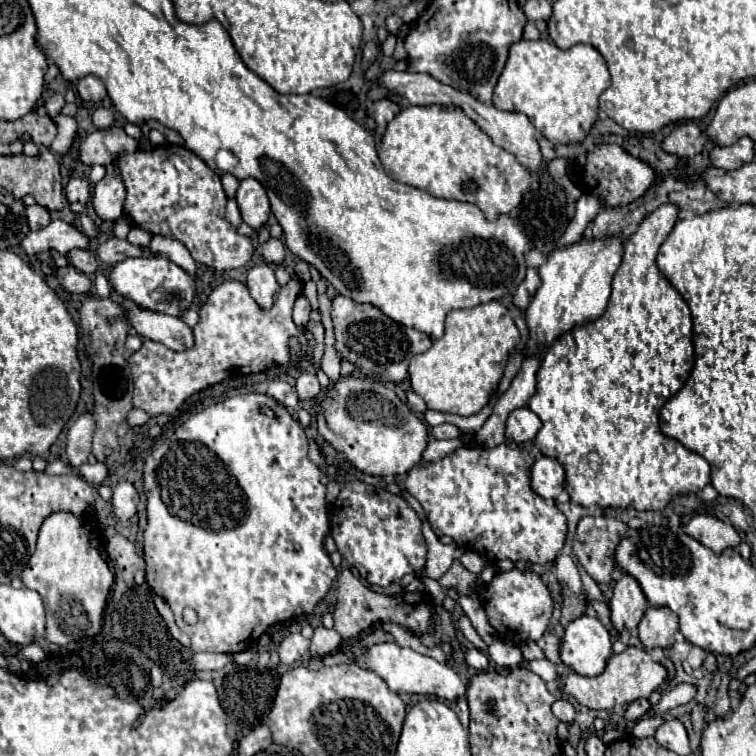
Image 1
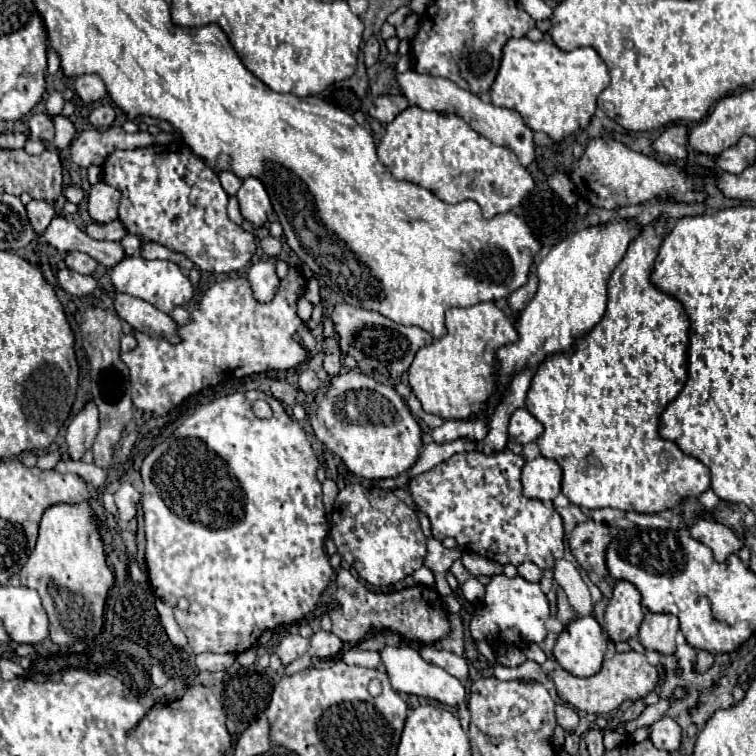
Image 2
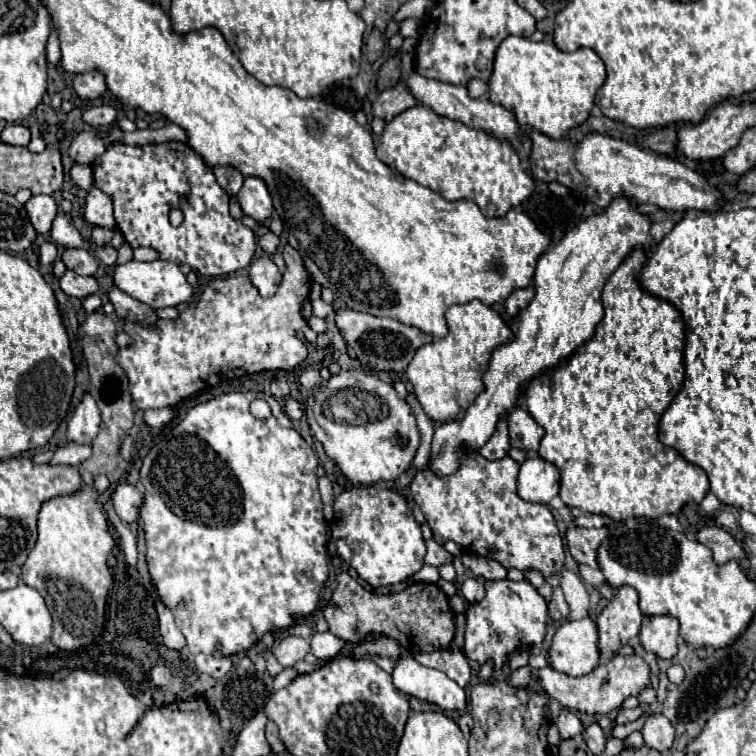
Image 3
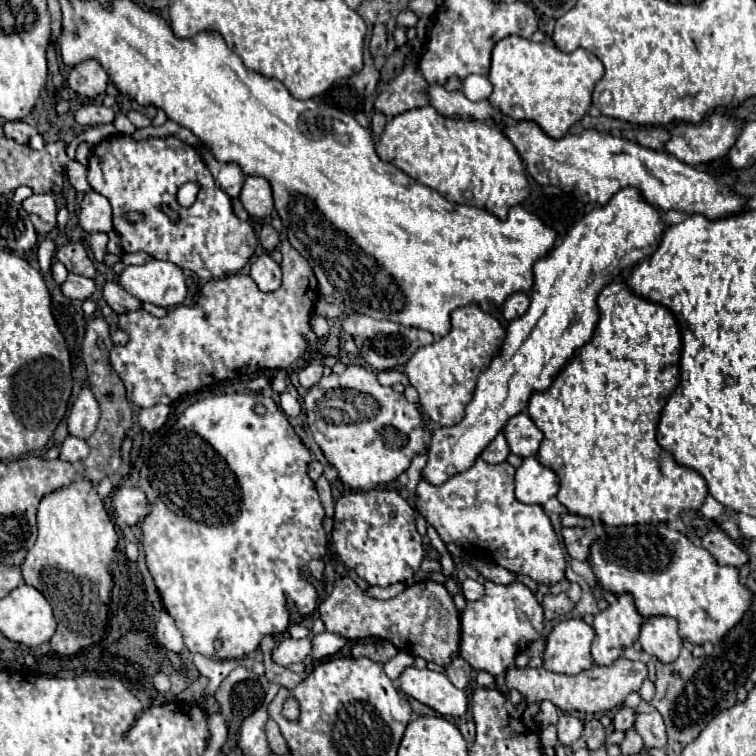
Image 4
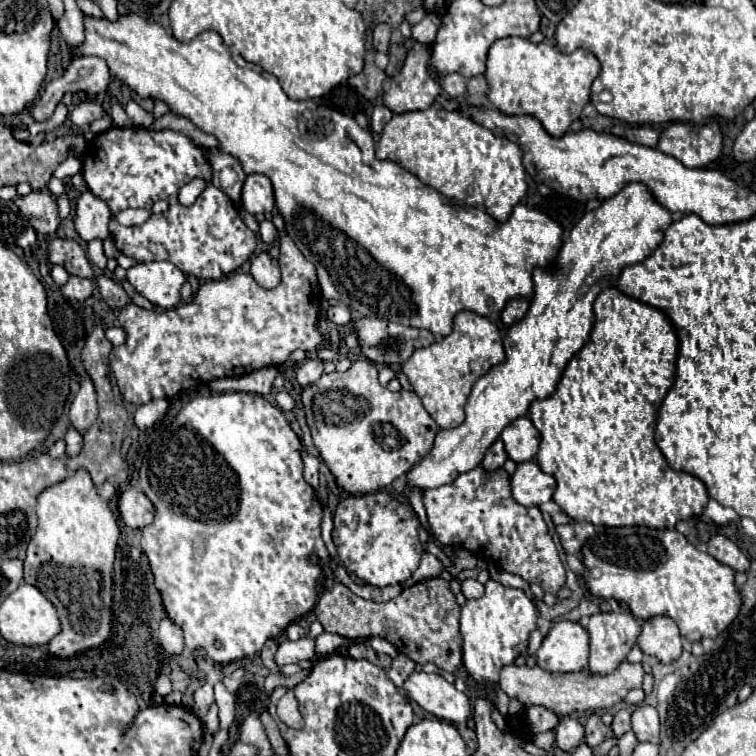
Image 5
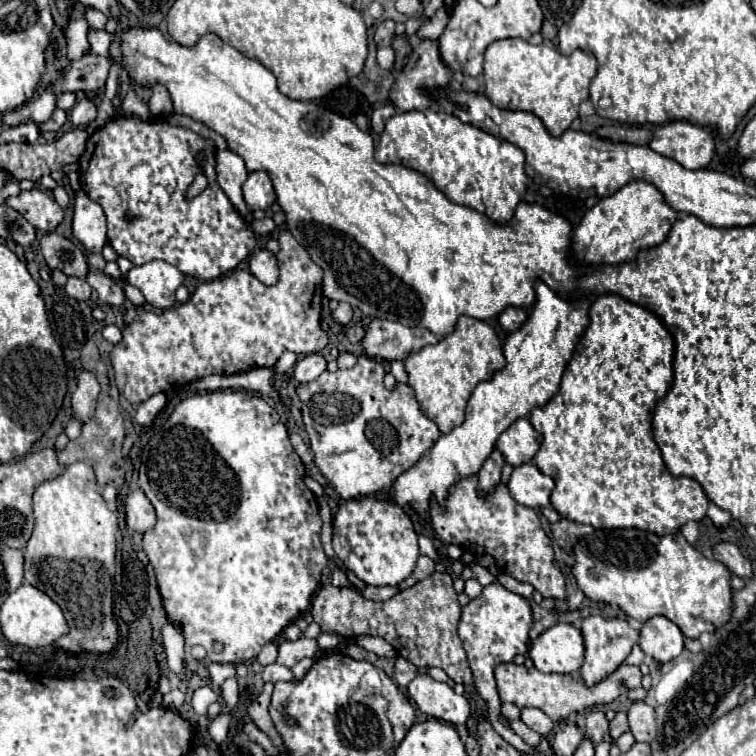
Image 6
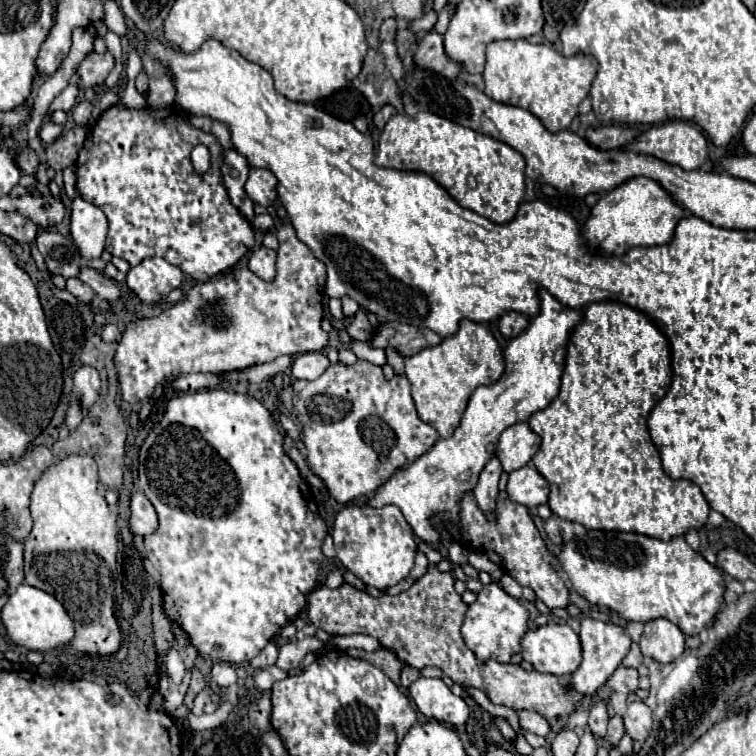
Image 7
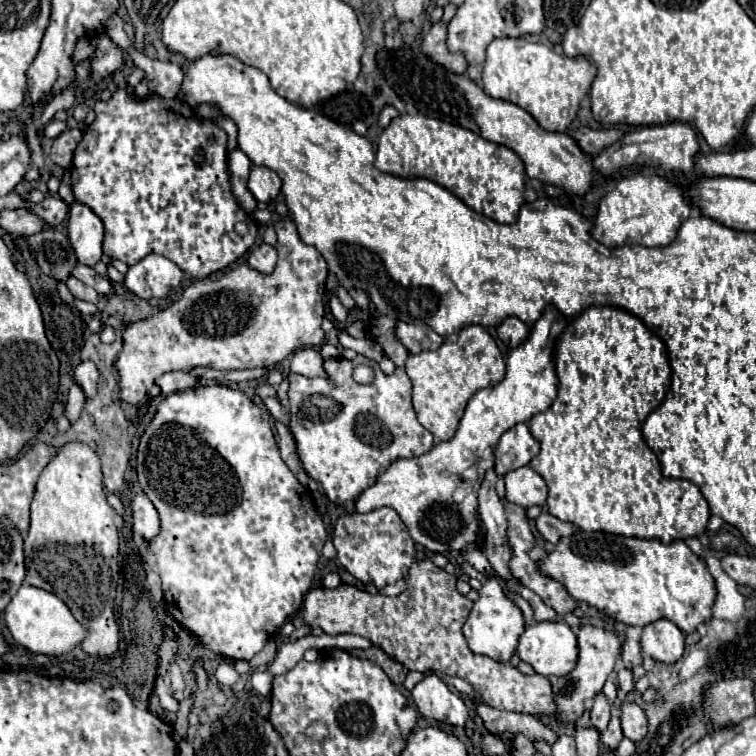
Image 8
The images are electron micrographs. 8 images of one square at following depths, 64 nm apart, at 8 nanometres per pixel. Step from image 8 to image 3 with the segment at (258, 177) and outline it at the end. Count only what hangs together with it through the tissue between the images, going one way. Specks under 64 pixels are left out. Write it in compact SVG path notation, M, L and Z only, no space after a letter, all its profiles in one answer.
M244 178L244 186L238 192L242 212L256 222L264 222L272 214L272 198L262 178Z

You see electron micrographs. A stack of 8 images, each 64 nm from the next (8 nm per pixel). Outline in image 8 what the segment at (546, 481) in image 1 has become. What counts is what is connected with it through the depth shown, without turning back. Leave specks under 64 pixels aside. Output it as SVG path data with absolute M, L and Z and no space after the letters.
M522 466L518 470L508 472L504 480L506 480L506 498L510 502L520 504L524 508L542 506L546 502L548 496L546 482L530 466Z

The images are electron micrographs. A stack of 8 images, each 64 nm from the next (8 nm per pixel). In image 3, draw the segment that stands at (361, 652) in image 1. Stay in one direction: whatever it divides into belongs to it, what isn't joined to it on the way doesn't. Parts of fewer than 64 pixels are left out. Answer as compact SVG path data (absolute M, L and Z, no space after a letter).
M406 650L394 662L392 682L396 690L438 704L444 710L466 708L466 694L454 680L440 670L422 666L412 654L406 654Z

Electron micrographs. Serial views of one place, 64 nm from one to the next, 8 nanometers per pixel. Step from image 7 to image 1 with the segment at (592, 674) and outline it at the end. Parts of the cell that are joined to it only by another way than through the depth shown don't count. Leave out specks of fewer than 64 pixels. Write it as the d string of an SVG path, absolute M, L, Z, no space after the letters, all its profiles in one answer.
M622 574L614 586L614 596L610 600L612 624L622 634L626 628L634 630L648 608L648 600L636 578Z

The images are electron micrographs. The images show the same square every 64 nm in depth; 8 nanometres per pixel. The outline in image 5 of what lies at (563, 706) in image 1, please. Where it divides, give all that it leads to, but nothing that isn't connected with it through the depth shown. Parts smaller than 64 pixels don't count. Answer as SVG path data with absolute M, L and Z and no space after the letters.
M572 716L560 718L560 724L556 726L554 732L556 732L556 746L566 750L566 752L574 750L584 738L582 724L576 718L572 718Z

